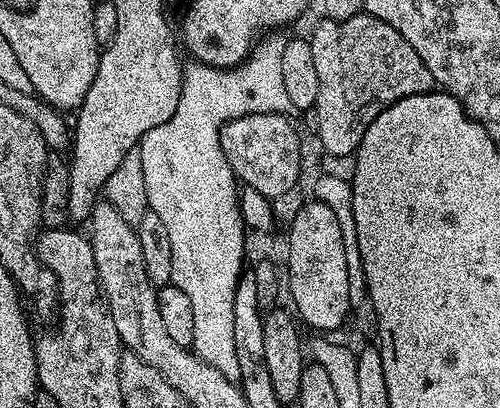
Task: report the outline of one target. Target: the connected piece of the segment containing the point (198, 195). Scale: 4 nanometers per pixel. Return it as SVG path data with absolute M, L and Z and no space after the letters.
M273 31L262 36L248 58L232 69L186 64L181 75L181 94L175 115L171 115L167 123L151 127L139 146L143 159L143 183L147 183L147 203L152 213L163 219L167 236L171 238L171 284L191 299L191 311L195 311L192 352L232 381L240 378L239 355L235 353L235 287L243 272L241 264L245 261L247 230L239 207L239 182L231 171L231 163L227 163L227 155L223 155L221 129L231 119L251 115L253 105L285 105L287 90L281 85L285 41L281 35Z

